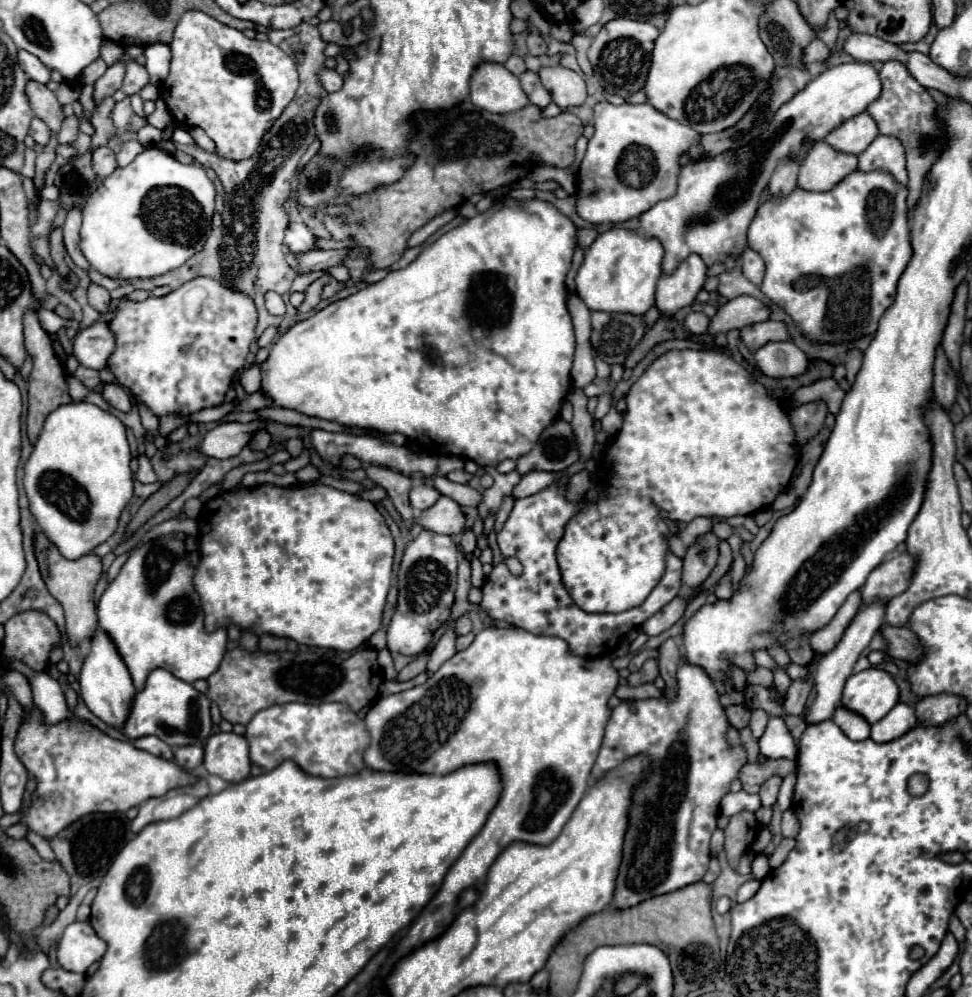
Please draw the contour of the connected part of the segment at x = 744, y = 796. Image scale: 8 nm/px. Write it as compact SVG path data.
M729 792L721 800L721 814L723 816L733 816L741 810L757 812L761 808L761 800L757 794L747 794L747 792Z

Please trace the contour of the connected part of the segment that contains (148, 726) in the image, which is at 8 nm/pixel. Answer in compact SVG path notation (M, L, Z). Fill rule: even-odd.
M155 668L145 682L145 688L139 690L131 702L131 712L121 728L123 736L129 740L137 740L139 736L159 736L165 744L187 746L199 744L203 746L211 734L211 714L209 714L209 698L197 692L191 684L175 678L165 668Z

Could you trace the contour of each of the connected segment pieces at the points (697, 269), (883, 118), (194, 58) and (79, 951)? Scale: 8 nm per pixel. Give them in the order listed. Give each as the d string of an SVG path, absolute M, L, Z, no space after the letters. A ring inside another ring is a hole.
M691 254L673 274L661 276L655 294L655 306L661 316L673 316L677 310L691 306L705 284L707 268L703 260Z
M899 60L883 62L881 68L879 68L879 80L881 80L883 90L881 90L879 98L867 106L867 114L877 122L879 134L897 138L903 144L903 148L905 148L907 174L909 174L907 206L909 206L909 214L913 214L917 210L917 206L919 206L923 190L929 184L931 166L939 160L939 156L949 146L947 128L945 128L943 120L937 116L939 114L939 104L911 76L911 72L909 72L905 62L899 62Z
M199 10L181 16L169 46L171 70L161 98L173 118L183 126L203 128L215 142L217 156L227 160L251 158L263 134L297 92L295 62L269 40L251 40Z
M73 922L65 928L59 940L57 960L67 972L85 974L85 970L105 954L105 950L107 944L95 934L89 922Z

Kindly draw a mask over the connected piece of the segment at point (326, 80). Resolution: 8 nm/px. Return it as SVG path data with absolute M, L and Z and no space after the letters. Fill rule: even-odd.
M329 68L319 72L319 82L327 92L337 92L343 86L343 78L335 70L329 70Z

